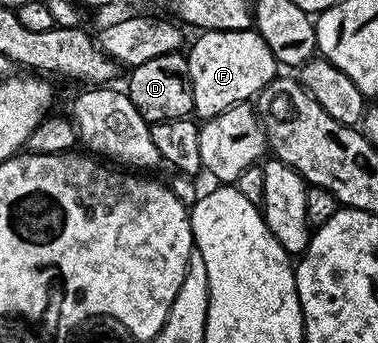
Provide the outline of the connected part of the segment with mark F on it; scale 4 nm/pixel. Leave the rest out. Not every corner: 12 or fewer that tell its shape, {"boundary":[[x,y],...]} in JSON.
{"boundary":[[204,30],[186,51],[193,114],[250,103],[277,77],[258,30]]}

